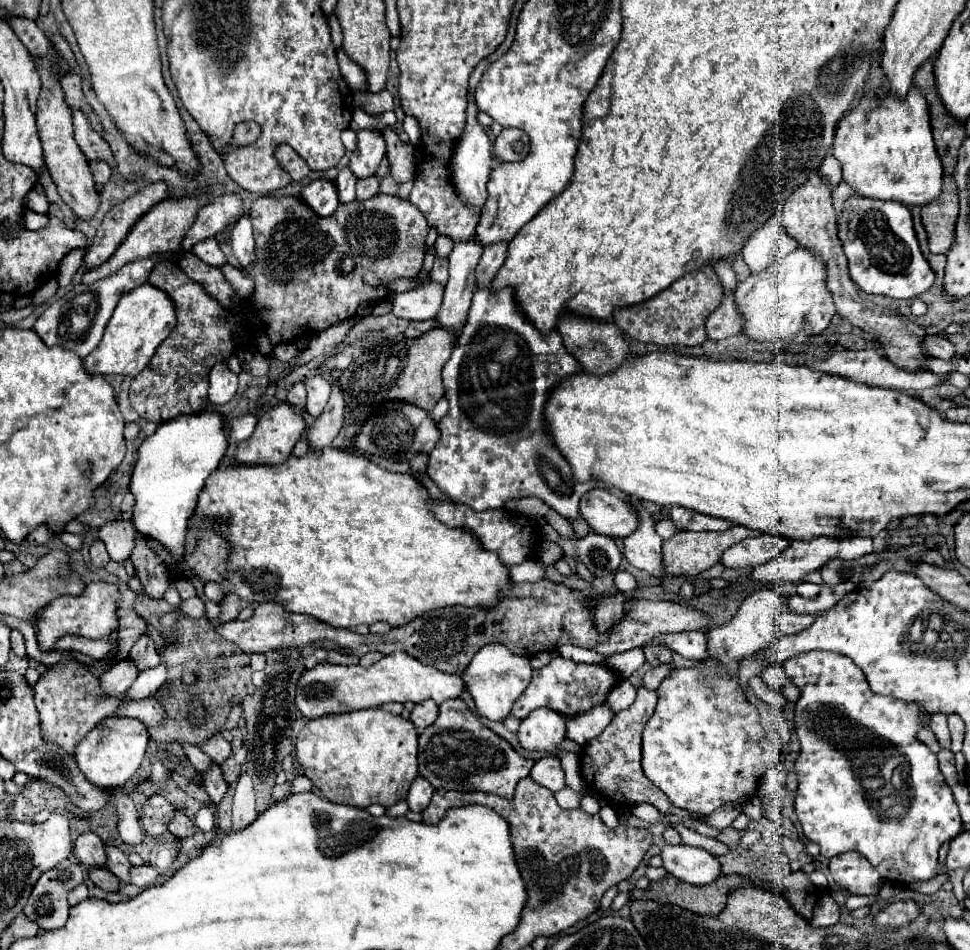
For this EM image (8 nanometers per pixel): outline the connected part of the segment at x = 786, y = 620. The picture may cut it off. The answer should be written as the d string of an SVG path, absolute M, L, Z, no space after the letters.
M785 611L777 619L777 627L783 635L795 635L797 631L803 631L805 627L809 627L809 623L813 623L813 619L815 619L815 615L799 615L799 613Z

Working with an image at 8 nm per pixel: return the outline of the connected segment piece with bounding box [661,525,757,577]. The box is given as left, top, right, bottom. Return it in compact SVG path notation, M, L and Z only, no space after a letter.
M733 525L729 527L727 531L723 533L693 533L693 531L677 531L671 539L663 541L663 553L661 553L661 559L663 559L663 573L669 575L669 577L695 577L703 571L707 571L709 567L717 565L723 551L733 547L735 543L743 541L745 537L753 537L757 533L753 533L751 529L747 527L739 527L739 525Z

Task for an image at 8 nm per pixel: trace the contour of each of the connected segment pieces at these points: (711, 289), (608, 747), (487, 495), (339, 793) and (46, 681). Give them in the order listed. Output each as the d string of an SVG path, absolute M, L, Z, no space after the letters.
M707 265L701 271L687 273L681 279L677 279L669 289L659 293L657 297L639 303L635 307L625 307L615 313L615 325L629 337L643 341L643 343L655 343L661 347L693 347L707 341L705 333L705 321L713 313L713 309L719 307L723 299L723 287L715 271Z
M637 687L635 703L629 709L617 713L613 717L613 721L607 725L607 729L583 749L581 769L583 769L585 783L589 789L597 791L601 797L607 797L609 805L613 805L613 807L625 807L625 805L635 805L635 803L645 801L645 803L655 805L665 815L699 817L695 813L685 813L685 811L673 807L669 803L669 799L663 795L663 791L657 789L653 783L649 783L649 779L645 777L645 773L641 769L641 733L655 711L655 703L657 703L655 691Z
M489 287L475 291L469 319L457 337L455 349L443 367L443 387L449 401L449 413L439 421L441 439L429 453L427 473L435 485L447 493L455 503L469 505L475 511L501 509L509 499L537 497L565 519L573 521L579 517L581 497L597 487L597 481L577 481L569 463L557 451L553 439L545 427L545 403L549 393L569 375L581 373L577 359L563 347L557 331L541 335L533 323L525 319L513 299L509 287L491 295Z
M375 707L309 721L295 749L299 765L305 767L305 775L323 791L325 799L363 809L371 803L391 807L405 799L411 781L419 775L417 739L411 721Z
M63 659L59 665L49 669L35 685L35 707L41 719L41 733L45 735L45 739L49 739L49 743L57 743L57 747L69 751L69 755L75 753L77 743L97 723L113 715L117 707L127 701L127 697L105 697L99 691L99 677L89 673L87 667L77 663L75 659Z

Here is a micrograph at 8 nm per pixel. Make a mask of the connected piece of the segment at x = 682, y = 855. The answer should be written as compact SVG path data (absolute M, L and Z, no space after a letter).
M665 845L661 857L667 873L691 885L707 885L721 875L719 859L701 847Z

